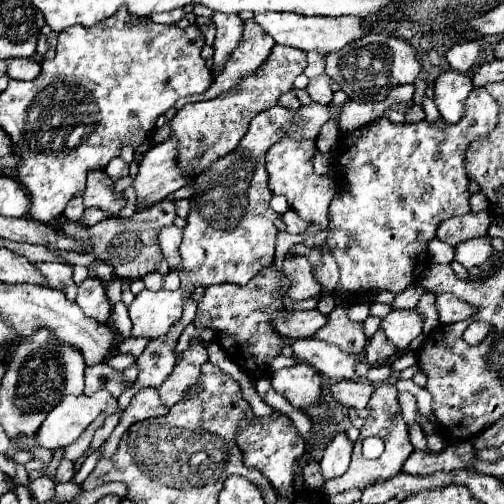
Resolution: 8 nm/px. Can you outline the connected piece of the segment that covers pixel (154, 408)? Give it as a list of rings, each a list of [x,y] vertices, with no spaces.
[[[142,388],[130,402],[130,406],[122,412],[118,426],[114,428],[114,432],[110,434],[110,438],[106,440],[106,444],[102,446],[102,456],[112,456],[118,448],[118,442],[122,438],[122,434],[138,420],[146,420],[146,418],[156,418],[156,416],[164,416],[168,414],[168,406],[162,404],[160,396],[158,396],[158,388]]]

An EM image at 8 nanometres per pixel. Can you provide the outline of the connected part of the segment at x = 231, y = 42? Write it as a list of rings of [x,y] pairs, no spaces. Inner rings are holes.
[[[214,12],[212,22],[216,24],[216,40],[214,40],[214,76],[218,76],[228,62],[230,54],[236,50],[242,38],[242,20],[236,14]]]

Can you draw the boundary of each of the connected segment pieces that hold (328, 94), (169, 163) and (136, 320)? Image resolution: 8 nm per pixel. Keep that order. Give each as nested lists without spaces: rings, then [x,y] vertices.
[[[320,74],[320,76],[314,76],[308,84],[308,94],[312,96],[314,102],[318,104],[330,104],[332,102],[332,96],[334,96],[334,90],[332,90],[332,78],[328,74]]]
[[[176,138],[150,148],[142,156],[138,164],[138,174],[130,184],[136,192],[136,210],[152,208],[154,204],[172,196],[178,188],[190,182],[178,170],[176,156]]]
[[[142,290],[130,304],[132,336],[134,338],[160,338],[170,332],[170,328],[180,320],[184,310],[184,292],[168,290]]]

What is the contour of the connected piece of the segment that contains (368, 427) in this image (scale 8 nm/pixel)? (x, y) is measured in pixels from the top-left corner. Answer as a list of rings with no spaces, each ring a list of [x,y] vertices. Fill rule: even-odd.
[[[384,380],[382,384],[376,386],[372,398],[370,398],[370,416],[366,418],[364,428],[360,430],[360,436],[354,444],[354,454],[352,454],[352,462],[350,468],[336,480],[328,480],[324,484],[324,492],[326,494],[336,494],[336,492],[346,492],[352,488],[364,490],[368,484],[374,484],[376,480],[388,480],[392,476],[396,476],[402,470],[402,464],[408,460],[408,456],[412,454],[412,444],[408,438],[408,426],[402,420],[402,410],[400,410],[400,402],[398,402],[398,394],[396,394],[396,386],[390,380]],[[368,436],[378,436],[384,440],[386,450],[380,458],[376,460],[368,460],[362,456],[362,440]]]

